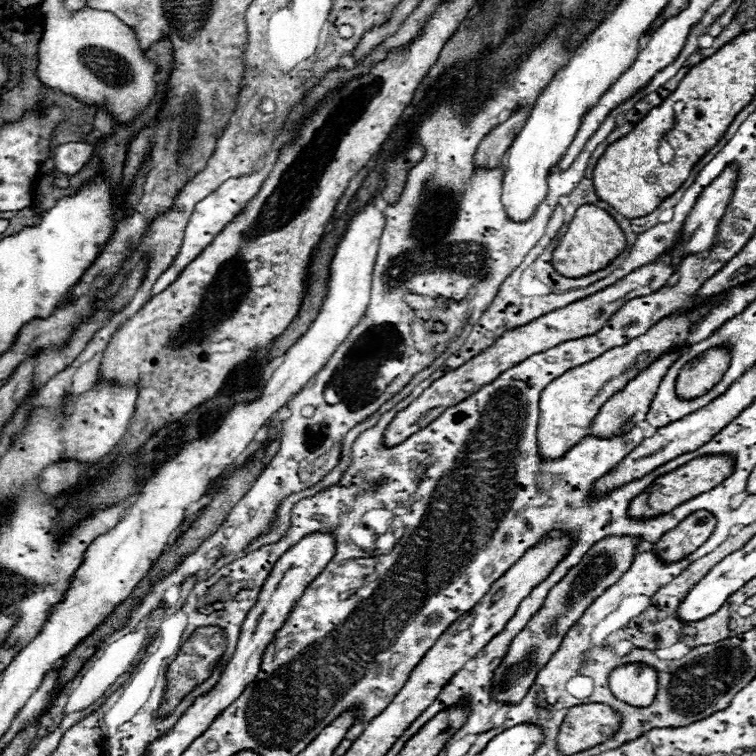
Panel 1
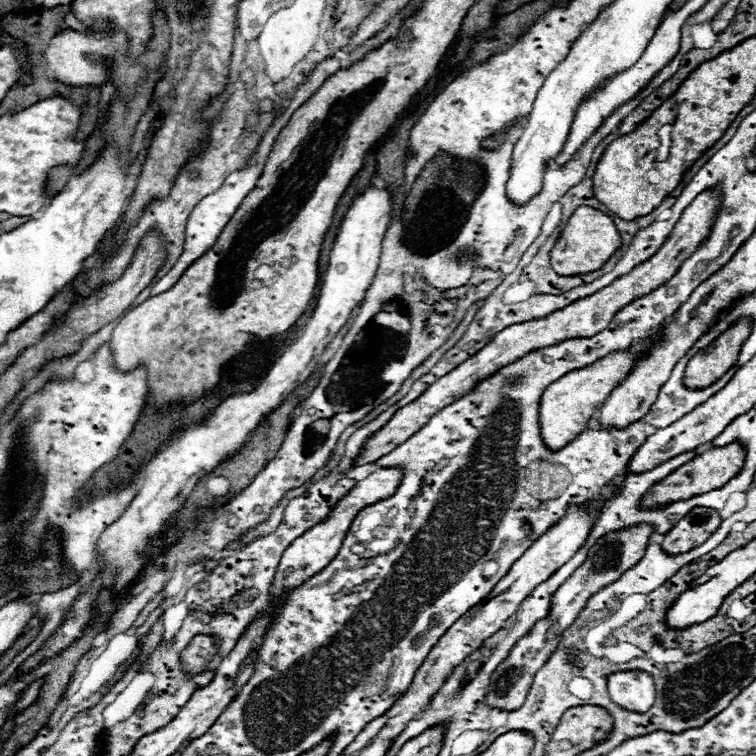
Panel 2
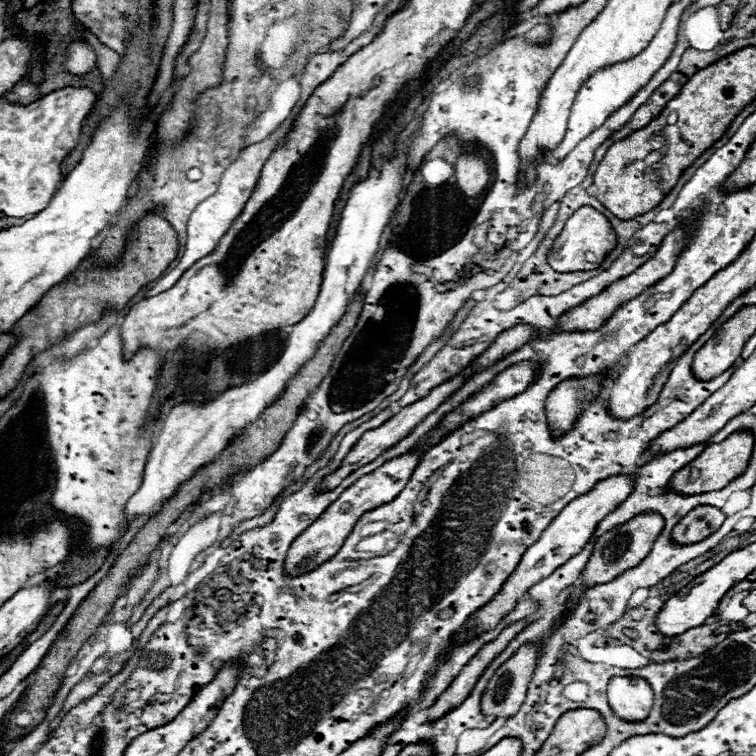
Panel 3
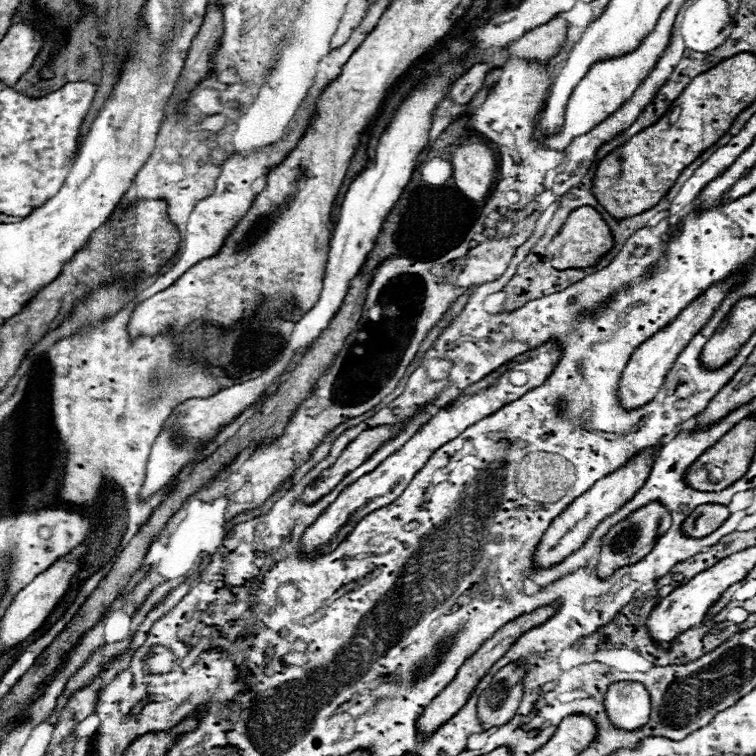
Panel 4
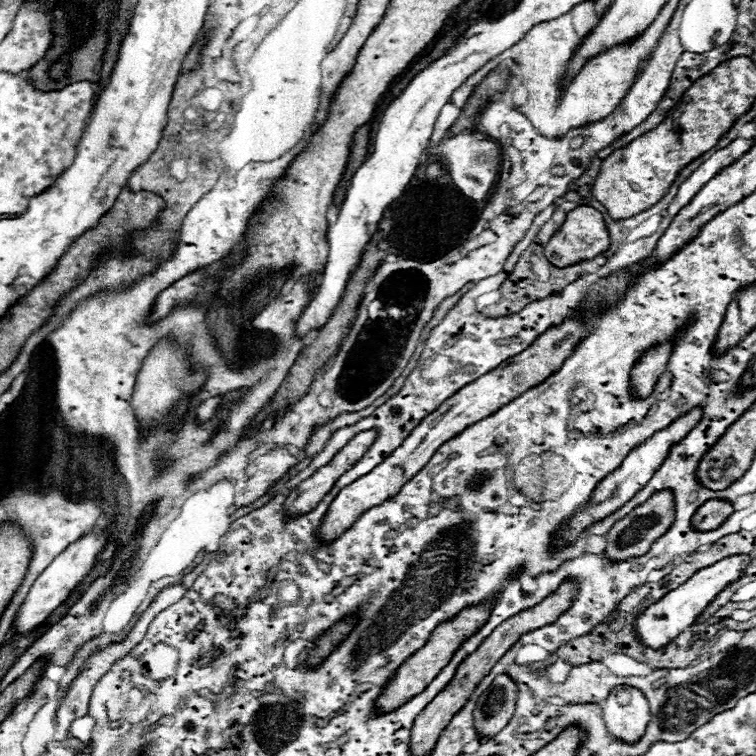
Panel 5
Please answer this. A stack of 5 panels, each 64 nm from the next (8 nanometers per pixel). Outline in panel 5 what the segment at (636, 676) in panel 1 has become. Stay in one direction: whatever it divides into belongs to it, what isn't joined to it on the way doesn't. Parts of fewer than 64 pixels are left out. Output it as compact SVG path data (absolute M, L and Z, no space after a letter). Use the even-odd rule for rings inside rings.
M616 686L602 702L604 724L610 736L634 744L650 722L650 706L644 694L630 686Z

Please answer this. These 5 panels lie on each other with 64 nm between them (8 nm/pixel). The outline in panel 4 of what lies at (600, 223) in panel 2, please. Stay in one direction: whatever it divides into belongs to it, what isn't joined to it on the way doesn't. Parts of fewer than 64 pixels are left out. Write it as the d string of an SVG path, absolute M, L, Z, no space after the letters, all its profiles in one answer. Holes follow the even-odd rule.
M580 206L566 218L562 230L550 240L546 246L546 260L550 260L552 268L566 270L566 268L588 268L596 266L598 260L614 248L614 238L610 234L608 224L604 222L602 214L592 206Z

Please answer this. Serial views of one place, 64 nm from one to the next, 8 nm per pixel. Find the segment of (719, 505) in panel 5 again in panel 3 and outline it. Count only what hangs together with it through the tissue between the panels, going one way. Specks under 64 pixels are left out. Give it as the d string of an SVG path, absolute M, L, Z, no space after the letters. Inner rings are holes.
M698 506L692 512L688 512L674 528L672 538L678 544L692 544L700 542L712 532L716 532L722 522L726 520L726 514L716 506Z

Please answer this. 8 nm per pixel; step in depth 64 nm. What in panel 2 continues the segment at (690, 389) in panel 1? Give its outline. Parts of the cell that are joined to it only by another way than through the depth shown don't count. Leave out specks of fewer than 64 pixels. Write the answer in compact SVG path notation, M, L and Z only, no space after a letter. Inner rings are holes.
M742 318L722 332L710 346L694 354L684 372L684 384L688 388L706 388L726 374L738 360L742 342L752 330L752 320Z

